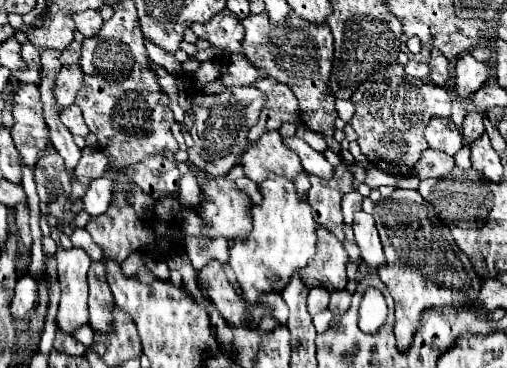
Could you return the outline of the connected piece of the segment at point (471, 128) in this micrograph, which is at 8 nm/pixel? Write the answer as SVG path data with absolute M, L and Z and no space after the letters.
M465 116L463 120L463 140L465 144L473 144L477 138L481 138L485 132L483 128L483 116Z

